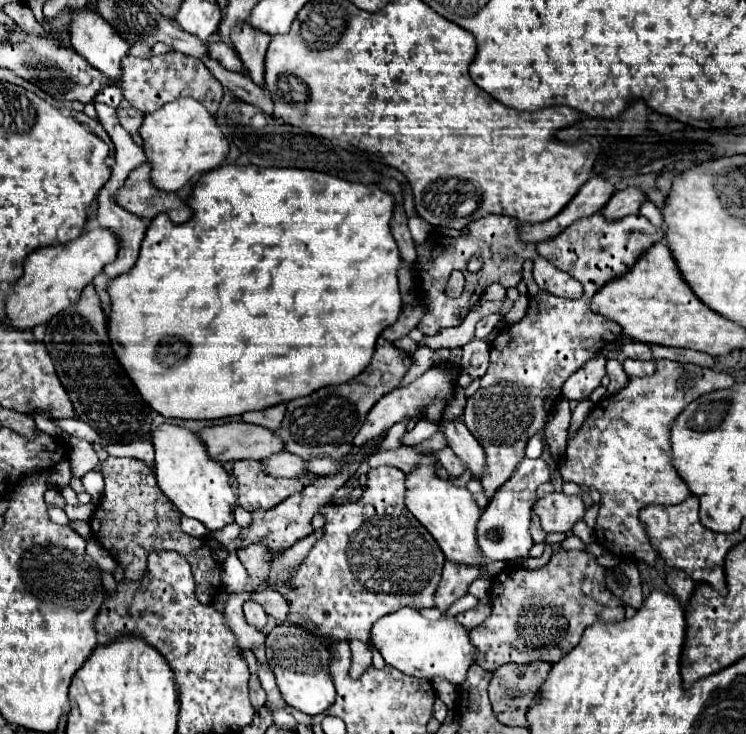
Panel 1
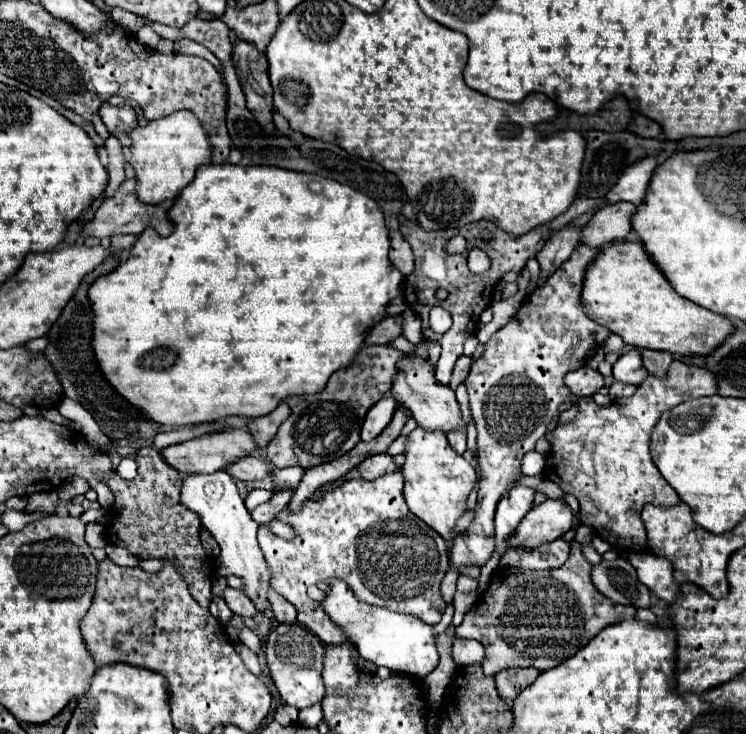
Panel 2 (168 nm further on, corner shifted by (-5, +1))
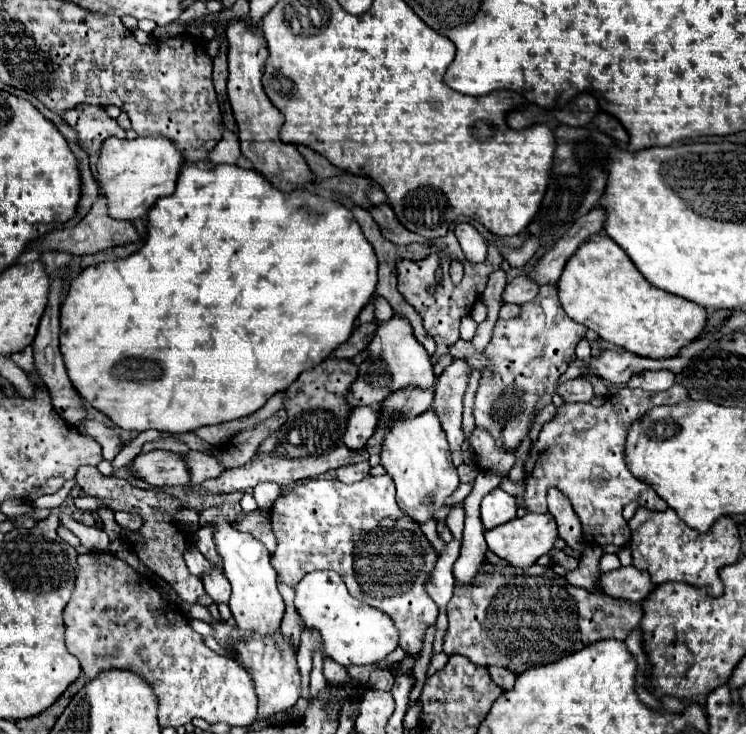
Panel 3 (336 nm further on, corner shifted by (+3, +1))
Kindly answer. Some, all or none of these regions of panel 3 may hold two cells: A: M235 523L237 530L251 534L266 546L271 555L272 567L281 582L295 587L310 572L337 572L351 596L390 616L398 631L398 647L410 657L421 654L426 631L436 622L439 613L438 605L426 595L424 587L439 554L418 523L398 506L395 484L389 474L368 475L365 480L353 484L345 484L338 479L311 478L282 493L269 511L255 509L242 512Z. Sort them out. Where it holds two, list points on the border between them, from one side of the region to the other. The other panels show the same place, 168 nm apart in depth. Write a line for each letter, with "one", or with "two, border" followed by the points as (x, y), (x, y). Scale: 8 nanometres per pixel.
A: two, border (269, 511), (270, 527), (276, 540), (274, 551), (270, 554)

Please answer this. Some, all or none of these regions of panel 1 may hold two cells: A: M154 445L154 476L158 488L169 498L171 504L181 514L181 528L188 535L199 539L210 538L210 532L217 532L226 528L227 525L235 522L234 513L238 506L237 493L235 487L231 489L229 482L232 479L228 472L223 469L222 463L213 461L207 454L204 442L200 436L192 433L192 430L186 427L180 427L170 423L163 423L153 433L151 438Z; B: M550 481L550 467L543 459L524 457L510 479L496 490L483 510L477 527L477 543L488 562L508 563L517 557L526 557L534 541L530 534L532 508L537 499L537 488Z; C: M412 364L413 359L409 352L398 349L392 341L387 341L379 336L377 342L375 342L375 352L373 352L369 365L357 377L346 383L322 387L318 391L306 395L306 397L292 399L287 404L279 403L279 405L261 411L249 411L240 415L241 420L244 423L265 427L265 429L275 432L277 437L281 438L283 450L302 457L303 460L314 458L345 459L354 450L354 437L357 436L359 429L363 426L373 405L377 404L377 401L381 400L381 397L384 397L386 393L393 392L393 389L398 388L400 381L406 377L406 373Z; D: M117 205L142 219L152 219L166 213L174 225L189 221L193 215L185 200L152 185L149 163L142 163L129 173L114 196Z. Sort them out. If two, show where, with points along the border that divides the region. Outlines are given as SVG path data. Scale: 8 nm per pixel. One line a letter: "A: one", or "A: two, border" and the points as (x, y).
A: two, border (181, 514), (196, 518), (209, 532)
B: one
C: two, border (286, 404), (284, 415), (278, 427), (273, 431)
D: one

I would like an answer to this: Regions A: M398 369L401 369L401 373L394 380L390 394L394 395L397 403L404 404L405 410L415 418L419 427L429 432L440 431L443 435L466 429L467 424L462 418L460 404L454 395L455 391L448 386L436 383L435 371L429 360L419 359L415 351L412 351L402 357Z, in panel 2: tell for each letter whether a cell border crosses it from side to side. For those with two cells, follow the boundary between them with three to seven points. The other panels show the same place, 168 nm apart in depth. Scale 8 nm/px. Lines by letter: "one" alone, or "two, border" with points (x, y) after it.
A: one

